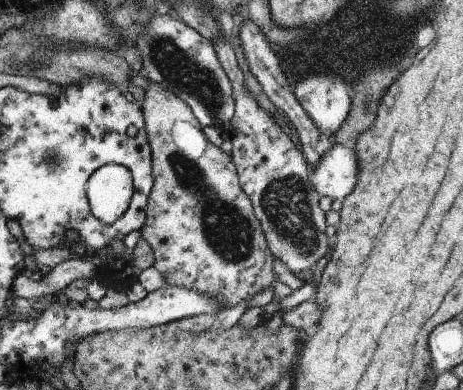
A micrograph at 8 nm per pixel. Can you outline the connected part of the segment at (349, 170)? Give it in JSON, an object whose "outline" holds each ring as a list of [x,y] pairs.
{"outline":[[[332,144],[323,159],[309,168],[309,185],[320,197],[342,200],[357,183],[357,157],[355,151],[341,144]]]}

